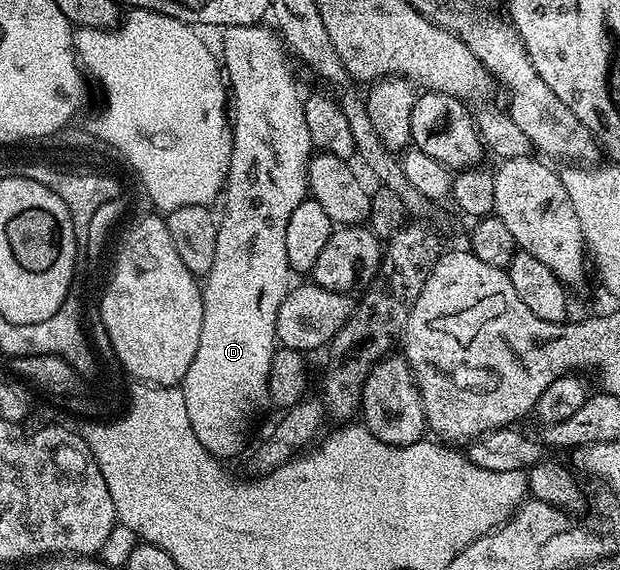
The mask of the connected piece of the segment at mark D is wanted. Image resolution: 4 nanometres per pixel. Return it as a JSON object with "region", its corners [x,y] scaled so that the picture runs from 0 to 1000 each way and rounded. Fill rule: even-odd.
{"region":[[[421,42],[371,46],[355,58],[356,77],[363,82],[360,126],[373,163],[376,254],[360,332],[363,374],[355,374],[350,396],[347,460],[340,460],[340,474],[329,484],[324,507],[327,579],[321,579],[321,614],[315,614],[308,649],[302,649],[295,668],[308,754],[315,754],[315,768],[327,775],[334,791],[352,804],[397,791],[408,728],[434,702],[437,628],[448,609],[450,537],[456,537],[456,523],[469,504],[463,389],[469,389],[476,361],[498,344],[498,275],[508,267],[502,233],[495,230],[489,161],[479,156],[468,100],[448,58],[439,47],[427,47]]]}

